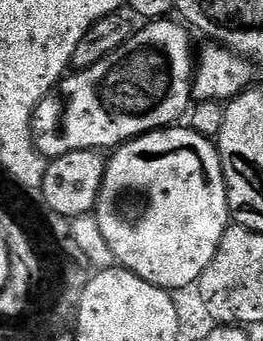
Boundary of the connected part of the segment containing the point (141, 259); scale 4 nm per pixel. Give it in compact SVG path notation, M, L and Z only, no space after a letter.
M170 126L120 145L108 157L95 215L120 267L166 290L196 285L211 258L215 258L215 250L219 250L219 242L231 224L227 186L216 143L203 138L194 128Z

